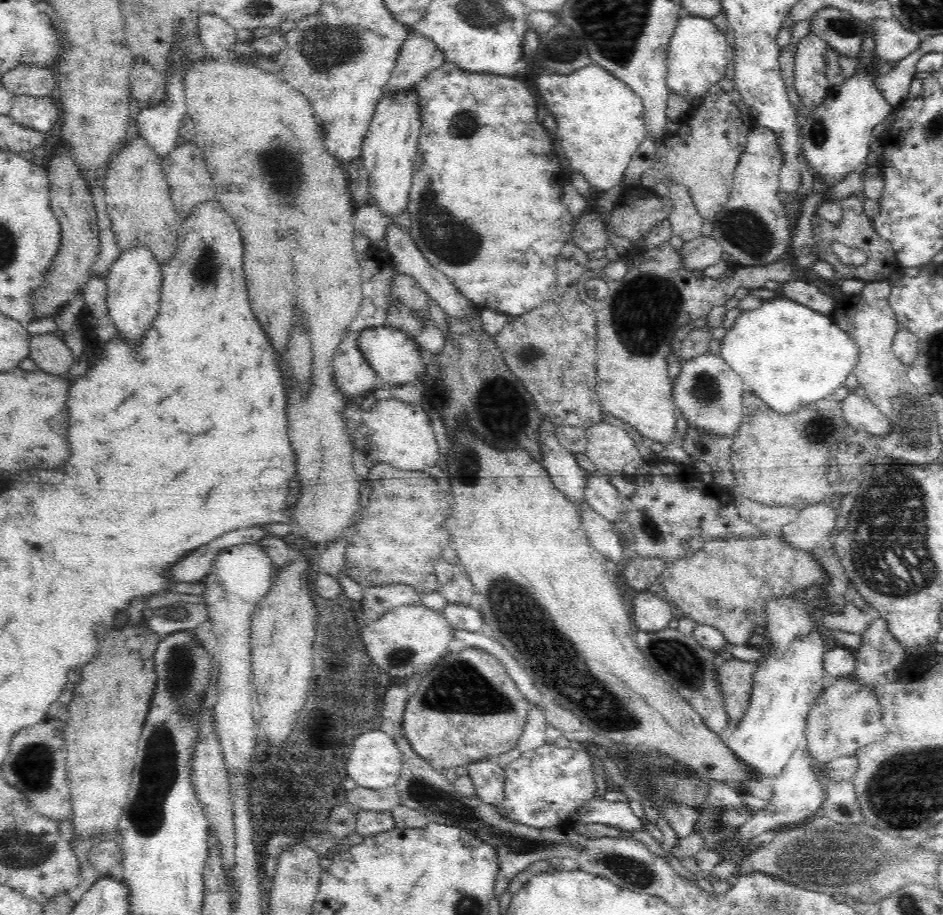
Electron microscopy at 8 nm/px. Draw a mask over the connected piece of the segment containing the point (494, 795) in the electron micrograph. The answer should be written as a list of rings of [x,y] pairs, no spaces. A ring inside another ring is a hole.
[[[494,759],[476,760],[466,764],[468,775],[476,787],[476,794],[486,804],[502,804],[504,800],[504,769],[499,767]]]

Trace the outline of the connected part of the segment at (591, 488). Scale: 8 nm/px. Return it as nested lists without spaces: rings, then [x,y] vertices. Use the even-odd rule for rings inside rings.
[[[598,471],[587,475],[587,484],[584,492],[586,503],[600,516],[610,522],[623,520],[622,498],[624,496],[610,483],[608,474]]]

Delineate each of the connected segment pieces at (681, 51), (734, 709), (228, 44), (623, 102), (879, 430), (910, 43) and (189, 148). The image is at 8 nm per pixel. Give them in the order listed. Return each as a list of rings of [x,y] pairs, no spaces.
[[[696,15],[681,18],[669,42],[667,57],[669,90],[687,100],[702,97],[713,84],[724,78],[728,66],[734,66],[735,55],[735,48],[728,43],[724,33],[710,19]]]
[[[735,658],[718,662],[716,676],[724,695],[724,710],[728,713],[728,731],[738,726],[748,710],[756,668],[756,662]]]
[[[199,15],[199,39],[206,49],[205,59],[226,59],[236,44],[236,29],[221,16]]]
[[[594,64],[578,69],[574,74],[568,74],[566,78],[556,73],[540,74],[536,78],[536,88],[544,96],[547,108],[557,122],[556,134],[564,148],[566,158],[570,160],[569,166],[583,174],[591,186],[604,191],[622,183],[627,165],[647,136],[642,117],[644,112],[642,99],[623,80]]]
[[[850,392],[840,402],[844,419],[856,432],[865,431],[875,436],[890,434],[890,421],[860,392]]]
[[[896,18],[869,19],[877,56],[887,62],[898,62],[915,52],[920,44],[919,36],[906,30]]]
[[[183,144],[177,146],[170,154],[161,159],[162,170],[166,181],[168,181],[169,192],[172,196],[173,205],[179,216],[188,218],[190,212],[200,204],[200,202],[217,199],[218,191],[215,188],[212,176],[203,159],[200,148],[194,144]]]

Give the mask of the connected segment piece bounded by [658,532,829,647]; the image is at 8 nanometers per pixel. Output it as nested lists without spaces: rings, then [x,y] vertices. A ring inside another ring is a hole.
[[[778,532],[764,533],[754,540],[721,539],[708,542],[702,549],[686,552],[684,556],[666,563],[659,576],[659,590],[676,604],[677,608],[699,625],[708,624],[723,632],[728,644],[751,646],[748,640],[754,628],[766,624],[766,600],[770,596],[790,596],[794,590],[804,590],[810,586],[828,587],[829,578],[822,565],[812,553],[786,544]]]

